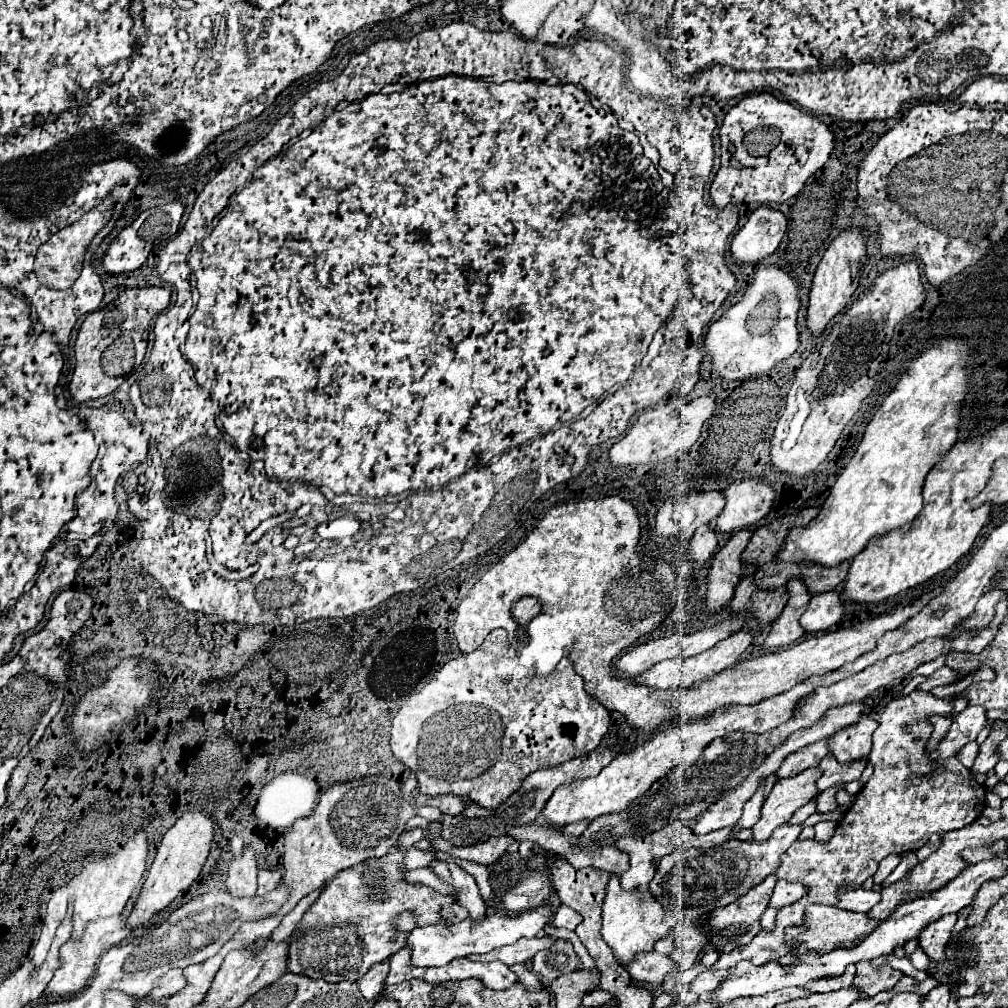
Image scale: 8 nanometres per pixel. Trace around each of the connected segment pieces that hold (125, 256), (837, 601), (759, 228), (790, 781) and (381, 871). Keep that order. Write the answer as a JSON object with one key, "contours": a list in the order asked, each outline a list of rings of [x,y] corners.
{"contours":[[[[177,201],[143,211],[131,225],[127,225],[125,229],[121,229],[121,233],[109,243],[107,253],[105,253],[103,261],[101,261],[103,269],[109,271],[109,273],[129,273],[129,271],[139,269],[139,267],[145,263],[145,259],[149,257],[149,253],[151,253],[161,241],[165,241],[165,239],[169,239],[171,235],[177,233],[181,215],[183,215],[183,205],[177,203]]],[[[831,591],[831,593],[815,595],[809,601],[809,607],[807,607],[805,615],[799,619],[799,623],[805,629],[805,633],[811,635],[817,631],[827,631],[829,627],[839,623],[841,615],[843,615],[841,597],[837,591]]],[[[759,207],[745,227],[731,241],[731,255],[737,263],[757,263],[769,257],[781,243],[787,219],[773,207]]],[[[811,767],[795,777],[779,779],[761,807],[761,819],[751,829],[753,843],[767,841],[779,825],[787,823],[799,807],[809,803],[817,795],[815,781],[819,777],[821,769]]],[[[423,829],[401,833],[399,841],[385,857],[367,859],[337,873],[299,921],[289,943],[291,963],[287,971],[313,979],[323,977],[327,983],[345,979],[357,981],[371,965],[389,959],[399,947],[405,947],[405,943],[397,943],[395,931],[395,919],[399,919],[403,911],[411,911],[415,919],[419,919],[419,925],[453,925],[439,915],[445,905],[455,903],[453,895],[443,895],[433,887],[405,881],[407,871],[401,869],[401,863],[407,851],[421,839],[425,839]]]]}

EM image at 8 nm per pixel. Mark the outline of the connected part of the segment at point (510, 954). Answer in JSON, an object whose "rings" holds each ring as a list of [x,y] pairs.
{"rings":[[[533,937],[533,939],[519,939],[517,943],[513,945],[507,945],[507,947],[499,947],[499,949],[493,949],[489,953],[483,953],[483,955],[469,955],[471,961],[479,961],[479,963],[485,963],[485,961],[503,961],[507,965],[515,965],[515,963],[525,963],[529,959],[533,959],[533,955],[537,951],[541,951],[543,947],[549,947],[551,945],[551,937]]]}

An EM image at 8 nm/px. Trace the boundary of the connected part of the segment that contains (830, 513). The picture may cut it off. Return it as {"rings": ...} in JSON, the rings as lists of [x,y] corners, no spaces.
{"rings":[[[959,339],[941,341],[939,347],[925,351],[917,357],[907,373],[901,377],[891,395],[883,401],[879,411],[873,415],[871,423],[865,429],[865,435],[851,457],[849,465],[843,469],[839,479],[829,491],[823,507],[817,517],[805,525],[791,529],[781,551],[777,553],[777,563],[817,563],[821,567],[835,567],[841,561],[851,561],[873,537],[881,537],[891,529],[903,527],[915,519],[923,507],[921,489],[931,467],[955,445],[957,441],[957,423],[959,423],[959,403],[967,391],[967,345]]]}

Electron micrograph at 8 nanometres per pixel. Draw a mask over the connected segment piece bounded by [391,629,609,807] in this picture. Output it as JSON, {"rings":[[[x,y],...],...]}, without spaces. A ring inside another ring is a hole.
{"rings":[[[503,629],[491,631],[483,645],[473,653],[447,661],[423,687],[423,691],[443,695],[443,699],[435,699],[439,707],[447,707],[447,703],[479,703],[491,707],[491,711],[499,711],[499,719],[503,719],[499,763],[495,763],[495,767],[487,767],[487,771],[483,771],[483,775],[475,775],[475,779],[455,779],[455,783],[447,783],[447,779],[431,779],[427,771],[419,771],[419,767],[415,767],[415,751],[411,751],[411,747],[391,747],[393,755],[417,775],[419,791],[423,795],[467,795],[481,807],[497,807],[497,803],[505,801],[515,789],[519,789],[521,781],[537,769],[557,767],[569,759],[591,753],[609,727],[609,711],[585,693],[583,679],[575,673],[567,655],[559,661],[551,675],[529,677],[527,671],[519,667],[515,651]],[[563,725],[575,727],[571,731],[573,735],[565,735]]]}

